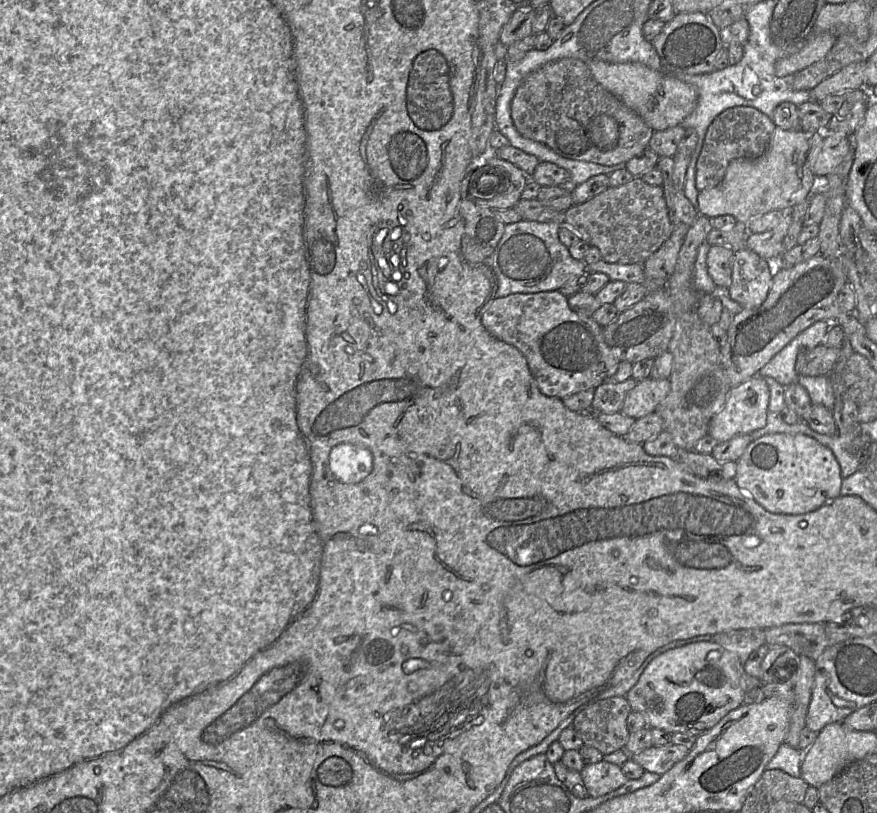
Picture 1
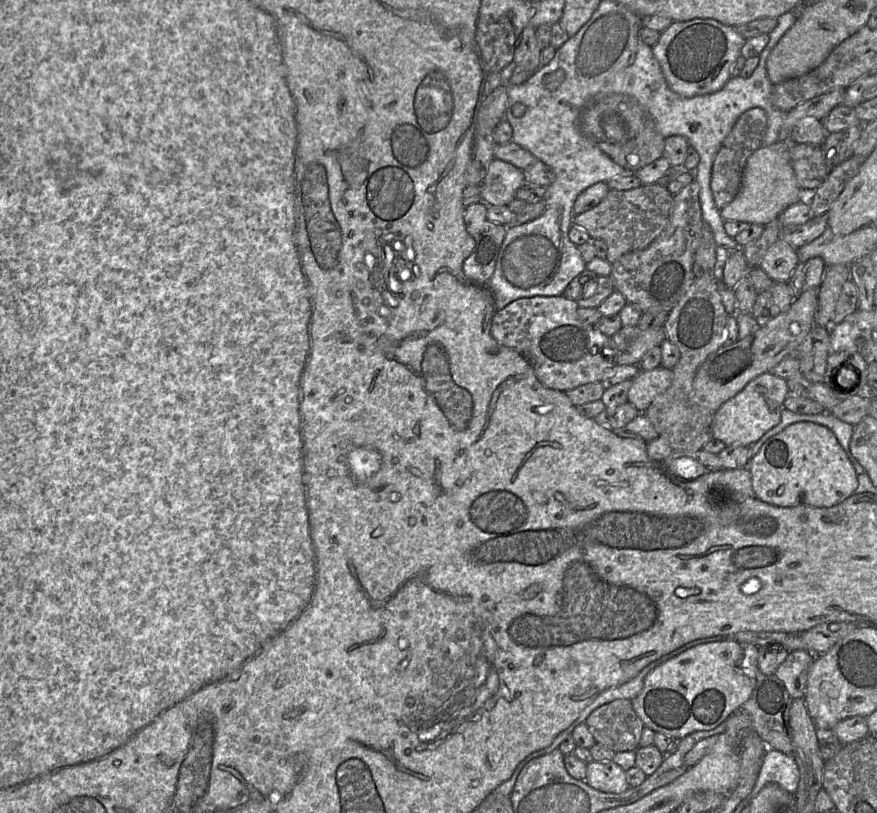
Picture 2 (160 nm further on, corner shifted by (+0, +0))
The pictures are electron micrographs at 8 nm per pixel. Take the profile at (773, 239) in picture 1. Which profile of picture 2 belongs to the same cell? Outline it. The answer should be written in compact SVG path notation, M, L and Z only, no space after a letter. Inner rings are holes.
M779 238L769 247L759 268L774 282L787 283L798 265L797 249Z

